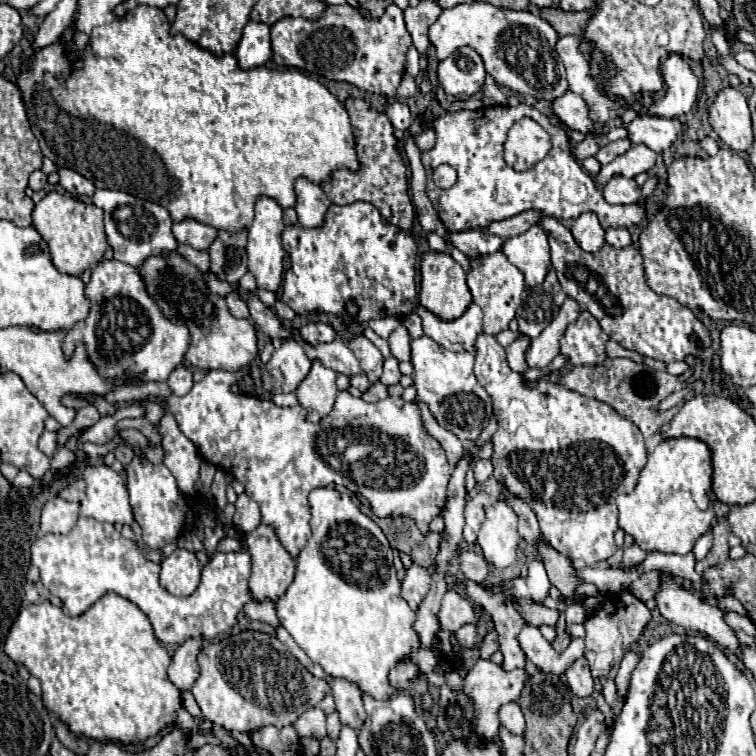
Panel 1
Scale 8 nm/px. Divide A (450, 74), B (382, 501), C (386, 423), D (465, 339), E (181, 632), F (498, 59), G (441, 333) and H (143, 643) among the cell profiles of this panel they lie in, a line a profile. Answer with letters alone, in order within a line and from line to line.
A
B C
D G
E
F
H

